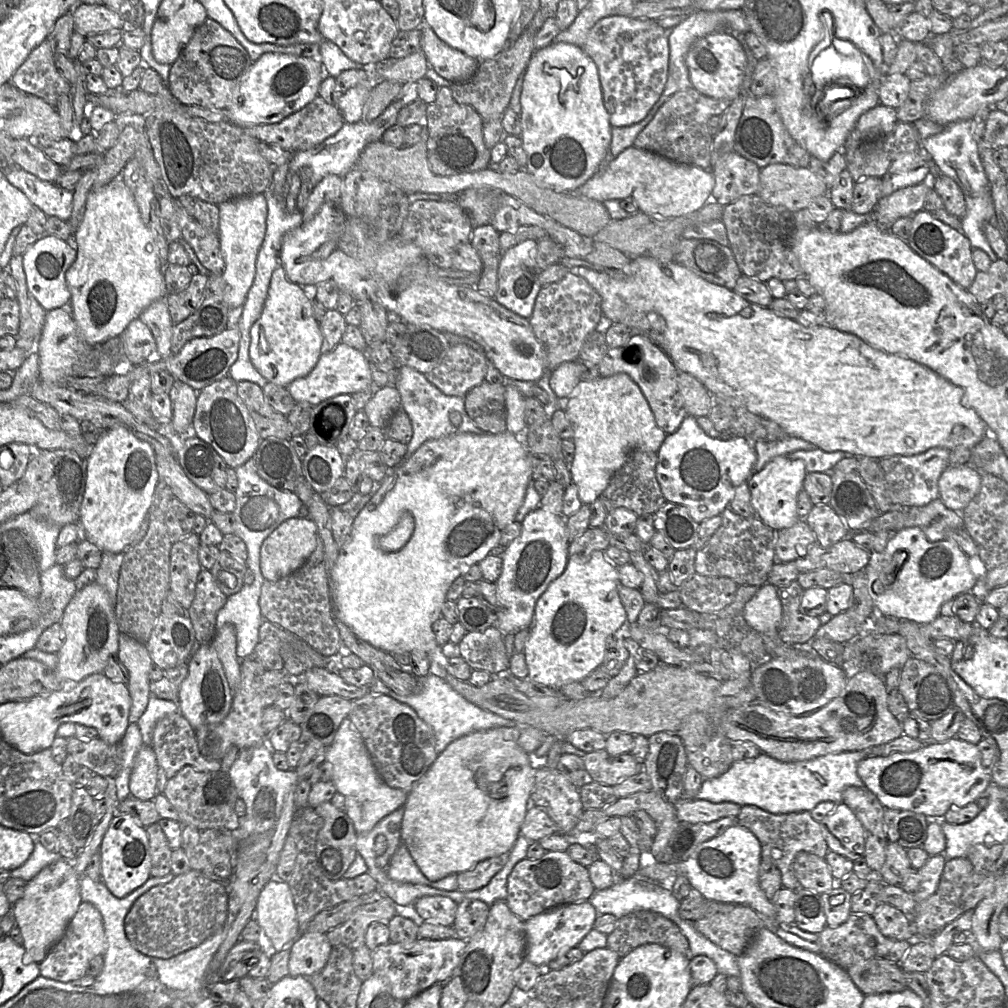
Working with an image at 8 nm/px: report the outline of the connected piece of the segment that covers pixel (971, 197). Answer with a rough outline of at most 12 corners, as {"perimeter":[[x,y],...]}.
{"perimeter":[[972,120],[923,139],[934,169],[963,192],[962,233],[998,259],[983,231],[994,222],[990,183]]}

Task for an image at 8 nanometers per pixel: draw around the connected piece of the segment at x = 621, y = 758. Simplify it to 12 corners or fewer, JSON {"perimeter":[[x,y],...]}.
{"perimeter":[[630,753],[582,758],[593,782],[613,786],[642,769]]}

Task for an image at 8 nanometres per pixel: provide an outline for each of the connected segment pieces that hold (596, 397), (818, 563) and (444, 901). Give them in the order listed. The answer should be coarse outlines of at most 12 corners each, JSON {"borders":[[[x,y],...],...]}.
{"borders":[[[625,373],[580,381],[564,411],[579,499],[667,435]],[[846,537],[815,543],[793,563],[800,573],[828,568],[862,571],[871,552]],[[425,896],[413,908],[420,919],[452,926],[457,903]]]}

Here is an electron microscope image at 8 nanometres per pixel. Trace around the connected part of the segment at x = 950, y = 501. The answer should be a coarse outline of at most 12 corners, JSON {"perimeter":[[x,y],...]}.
{"perimeter":[[949,465],[938,487],[945,506],[961,514],[980,490],[980,471]]}

